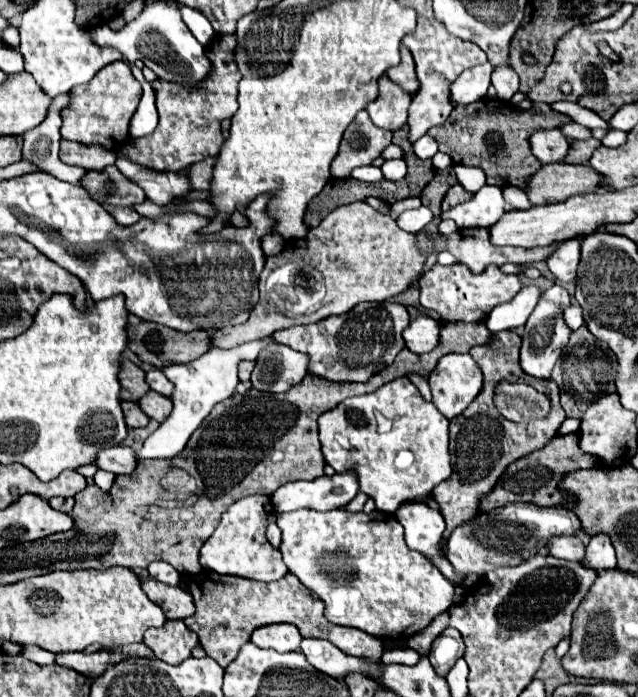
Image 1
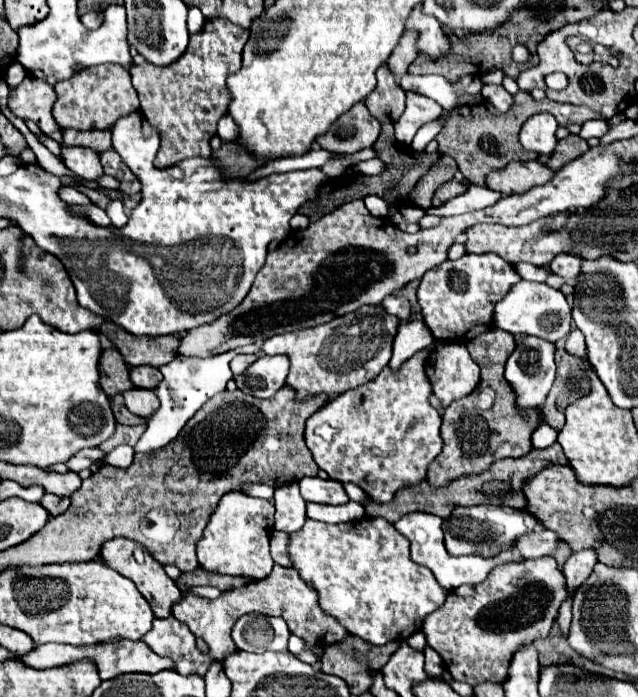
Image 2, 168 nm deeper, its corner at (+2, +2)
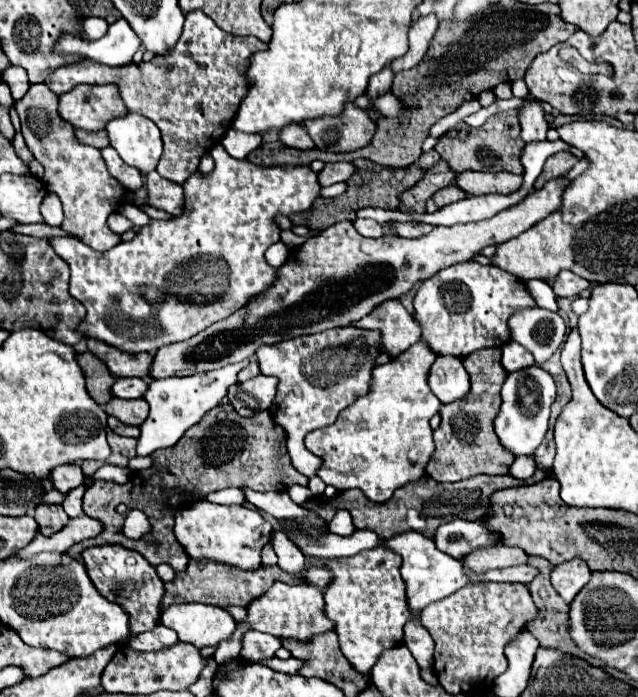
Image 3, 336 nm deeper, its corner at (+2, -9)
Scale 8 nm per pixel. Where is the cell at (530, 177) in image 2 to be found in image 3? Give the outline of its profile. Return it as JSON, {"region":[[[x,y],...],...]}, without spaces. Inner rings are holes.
{"region":[[[462,171],[456,175],[456,185],[470,195],[488,195],[488,193],[512,193],[520,187],[522,177],[512,173],[482,173],[482,171]]]}

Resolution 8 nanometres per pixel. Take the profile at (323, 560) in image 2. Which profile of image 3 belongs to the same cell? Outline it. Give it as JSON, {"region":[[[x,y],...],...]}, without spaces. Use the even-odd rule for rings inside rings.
{"region":[[[386,547],[362,551],[354,557],[324,561],[318,567],[328,567],[334,573],[334,581],[324,591],[326,617],[336,623],[340,649],[350,665],[368,675],[378,655],[390,647],[402,645],[402,627],[412,613],[406,605],[406,585],[400,577],[402,559],[390,553]]]}

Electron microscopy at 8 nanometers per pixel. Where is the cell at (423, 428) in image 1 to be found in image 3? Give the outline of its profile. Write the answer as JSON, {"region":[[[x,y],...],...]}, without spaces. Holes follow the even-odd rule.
{"region":[[[424,341],[414,343],[390,363],[374,367],[370,391],[346,407],[336,423],[310,431],[304,439],[308,451],[322,459],[316,475],[338,491],[362,489],[374,503],[386,503],[392,493],[424,475],[434,451],[430,419],[440,409],[440,399],[428,387],[428,371],[436,355]]]}

